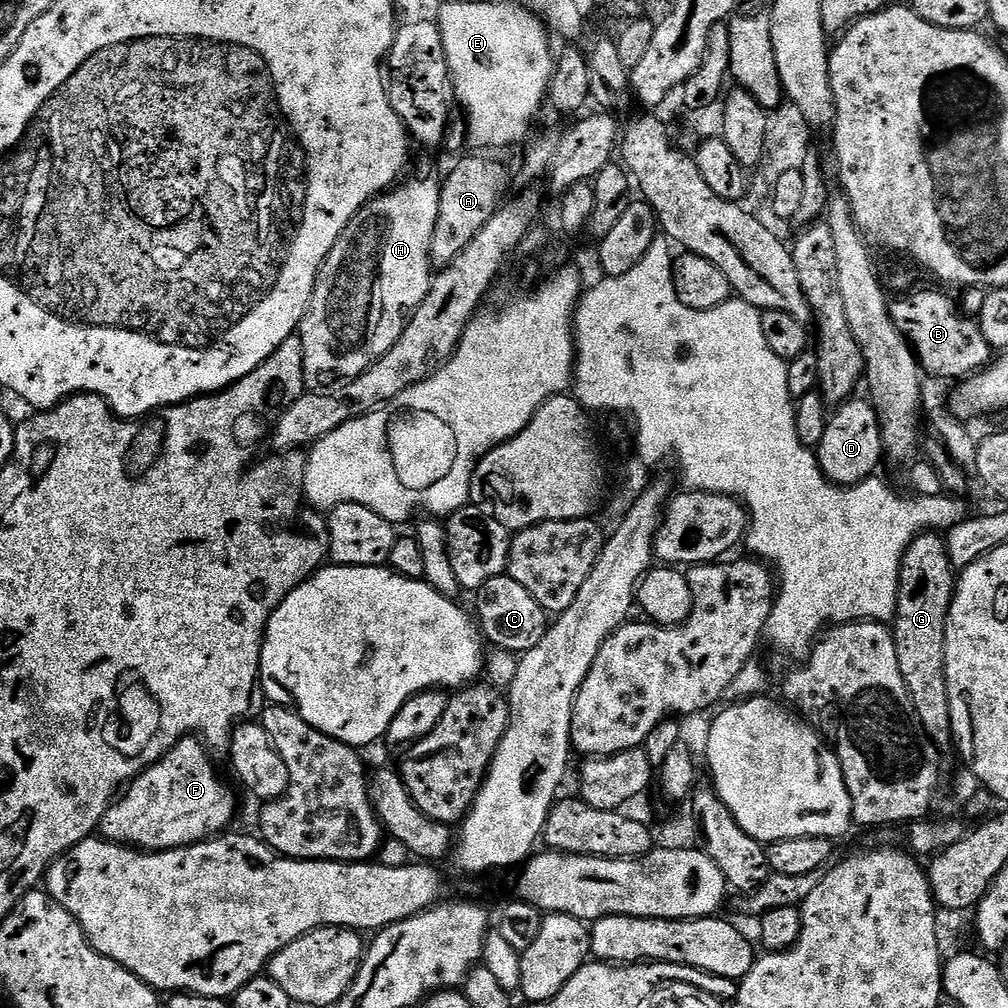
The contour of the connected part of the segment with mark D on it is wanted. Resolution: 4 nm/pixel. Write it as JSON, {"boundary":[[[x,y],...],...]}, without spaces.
{"boundary":[[[853,398],[839,405],[837,413],[827,421],[820,446],[815,449],[816,461],[832,484],[853,486],[873,479],[880,459],[883,461],[886,456],[876,408],[867,399],[860,399]]]}

